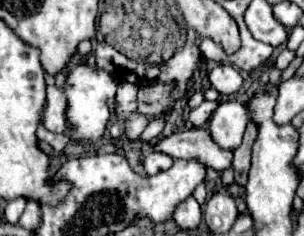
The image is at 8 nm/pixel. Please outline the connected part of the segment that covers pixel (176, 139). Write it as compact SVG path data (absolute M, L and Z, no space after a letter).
M204 128L198 130L184 130L174 132L152 146L154 152L164 152L172 158L186 158L186 160L200 160L208 168L226 170L232 164L232 152L224 152L218 148L210 132Z

